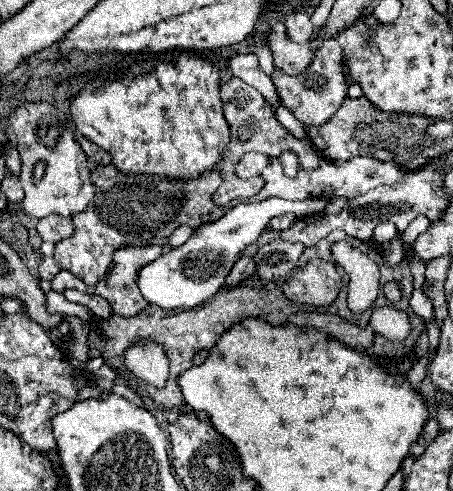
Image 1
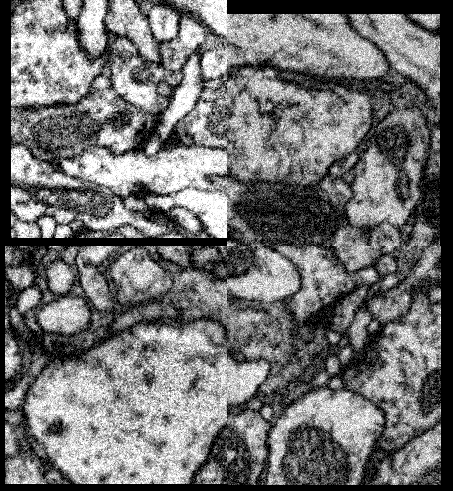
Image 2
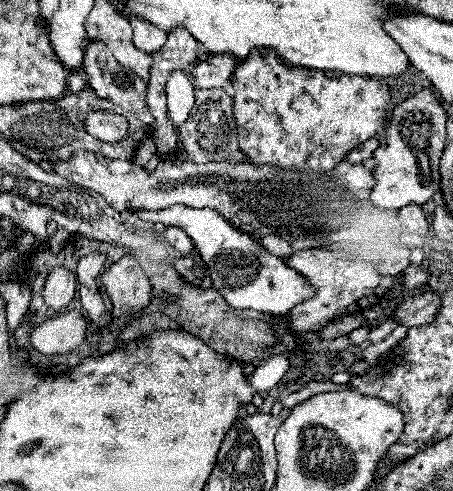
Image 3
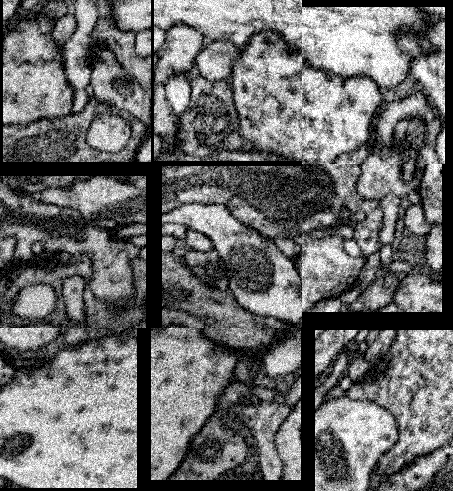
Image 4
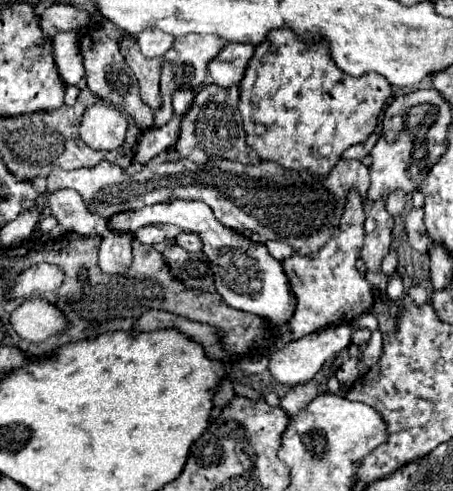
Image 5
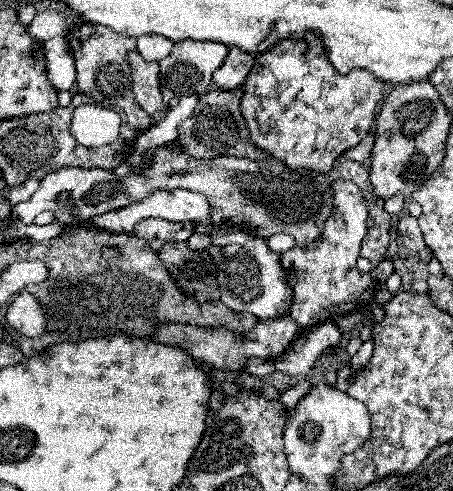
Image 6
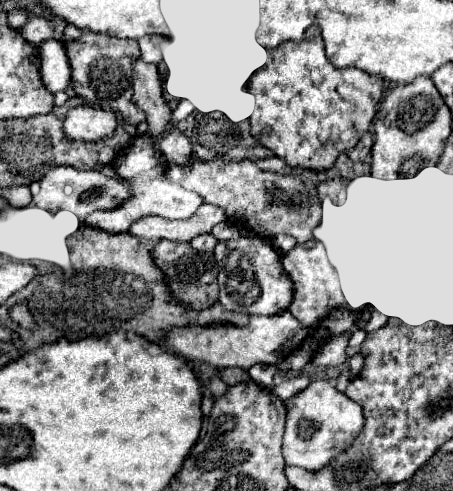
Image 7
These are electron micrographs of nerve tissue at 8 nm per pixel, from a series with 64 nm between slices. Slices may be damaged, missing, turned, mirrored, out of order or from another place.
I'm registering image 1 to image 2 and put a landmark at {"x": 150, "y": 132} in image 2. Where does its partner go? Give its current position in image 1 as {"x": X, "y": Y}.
{"x": 312, "y": 140}

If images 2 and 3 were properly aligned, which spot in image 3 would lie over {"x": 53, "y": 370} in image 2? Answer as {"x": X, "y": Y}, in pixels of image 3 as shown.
{"x": 45, "y": 389}

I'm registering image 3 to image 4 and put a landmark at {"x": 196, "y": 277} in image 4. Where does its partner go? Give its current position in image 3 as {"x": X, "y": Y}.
{"x": 179, "y": 280}

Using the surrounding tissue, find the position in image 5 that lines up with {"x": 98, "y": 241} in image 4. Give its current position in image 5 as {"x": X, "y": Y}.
{"x": 105, "y": 225}

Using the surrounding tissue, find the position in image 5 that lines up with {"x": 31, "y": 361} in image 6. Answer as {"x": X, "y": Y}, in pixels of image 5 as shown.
{"x": 30, "y": 361}

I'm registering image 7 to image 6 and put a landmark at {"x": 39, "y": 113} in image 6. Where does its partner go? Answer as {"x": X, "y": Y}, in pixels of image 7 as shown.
{"x": 39, "y": 113}

